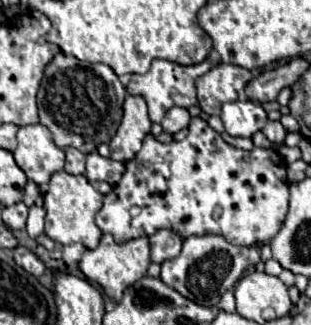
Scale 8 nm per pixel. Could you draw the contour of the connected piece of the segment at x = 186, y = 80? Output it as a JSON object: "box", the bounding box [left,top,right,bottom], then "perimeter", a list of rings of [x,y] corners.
{"box":[126,56,216,124],"perimeter":[[[208,56],[206,60],[202,60],[200,64],[192,64],[192,66],[182,66],[170,60],[154,60],[152,68],[146,74],[132,74],[126,90],[132,96],[142,96],[148,104],[148,116],[154,124],[158,124],[162,120],[162,116],[166,114],[166,110],[170,110],[172,106],[182,106],[182,108],[190,108],[190,106],[198,106],[198,98],[196,98],[196,78],[200,78],[204,72],[208,72],[210,68],[214,68],[216,62]]]}

